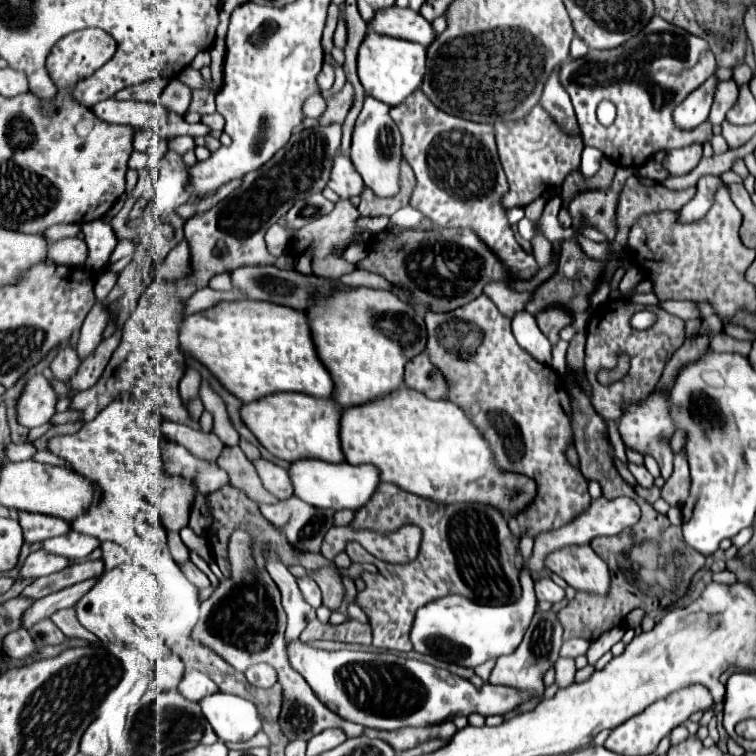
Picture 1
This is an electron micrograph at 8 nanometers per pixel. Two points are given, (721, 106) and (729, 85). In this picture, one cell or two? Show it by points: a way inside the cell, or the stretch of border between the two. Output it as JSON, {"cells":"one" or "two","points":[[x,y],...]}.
{"cells":"one","points":[[725,97]]}

